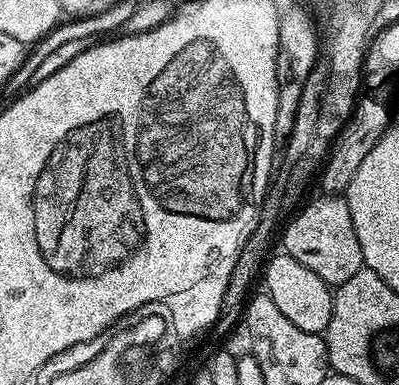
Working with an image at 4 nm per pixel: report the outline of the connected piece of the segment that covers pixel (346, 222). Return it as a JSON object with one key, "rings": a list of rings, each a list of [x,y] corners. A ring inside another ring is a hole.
{"rings":[[[322,193],[319,196],[319,199],[312,200],[304,209],[302,207],[285,224],[280,239],[282,237],[282,243],[286,246],[283,247],[285,254],[300,261],[304,269],[312,269],[316,277],[329,283],[331,288],[337,289],[344,281],[348,281],[348,277],[353,277],[357,271],[363,270],[360,241],[356,237],[356,229],[352,225],[352,213],[345,198],[341,194]]]}

